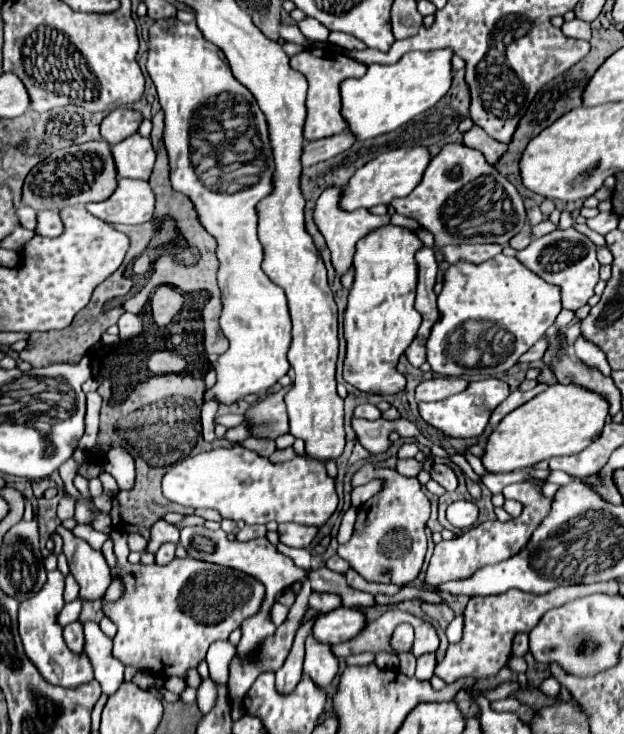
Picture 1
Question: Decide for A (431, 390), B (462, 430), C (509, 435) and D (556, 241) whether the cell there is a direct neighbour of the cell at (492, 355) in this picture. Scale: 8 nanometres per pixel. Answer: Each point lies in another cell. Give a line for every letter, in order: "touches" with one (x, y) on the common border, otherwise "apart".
A: touches (452, 376)
B: touches (485, 378)
C: apart
D: touches (541, 279)

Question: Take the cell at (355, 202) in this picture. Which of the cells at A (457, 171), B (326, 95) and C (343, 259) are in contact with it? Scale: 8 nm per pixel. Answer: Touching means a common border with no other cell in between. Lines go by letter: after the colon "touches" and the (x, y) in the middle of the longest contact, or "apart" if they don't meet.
A: touches (415, 186)
B: apart
C: touches (346, 209)

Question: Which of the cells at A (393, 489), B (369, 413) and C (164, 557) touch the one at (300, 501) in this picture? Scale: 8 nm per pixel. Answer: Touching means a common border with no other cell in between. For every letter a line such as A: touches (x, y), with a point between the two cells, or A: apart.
A: apart
B: apart
C: apart

